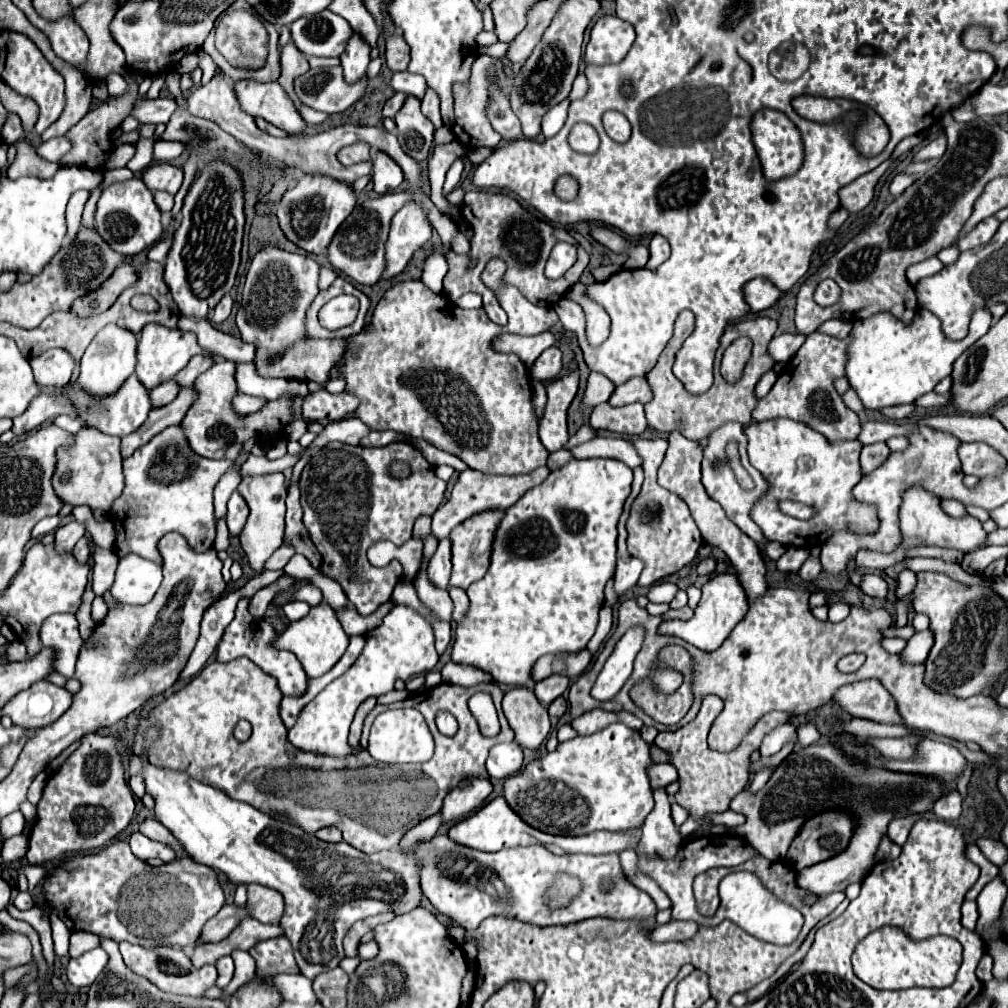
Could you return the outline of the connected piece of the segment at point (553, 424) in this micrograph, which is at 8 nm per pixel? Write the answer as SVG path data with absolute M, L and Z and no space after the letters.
M579 369L569 371L567 375L545 383L549 401L547 401L545 413L543 413L539 420L538 434L539 437L541 437L541 443L545 445L547 451L559 451L559 449L563 449L563 445L565 445L567 439L569 439L569 433L567 433L567 409L569 409L569 405L571 405L575 393L577 393L577 385L579 385Z

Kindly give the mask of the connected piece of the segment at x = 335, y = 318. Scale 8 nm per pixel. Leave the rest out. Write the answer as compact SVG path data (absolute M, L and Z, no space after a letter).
M342 294L327 302L321 309L323 327L345 327L355 321L359 311L359 301L352 295Z

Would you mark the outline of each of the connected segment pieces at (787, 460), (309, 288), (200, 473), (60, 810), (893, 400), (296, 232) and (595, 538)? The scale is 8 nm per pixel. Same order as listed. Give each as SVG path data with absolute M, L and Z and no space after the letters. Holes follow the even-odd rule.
M769 419L769 421L753 421L749 427L745 427L747 431L747 451L749 451L749 461L751 465L761 471L761 475L769 481L769 493L765 493L765 497L761 501L757 501L757 505L753 507L753 521L761 527L763 535L767 541L777 541L785 547L803 547L803 549L813 549L819 547L827 541L827 537L831 537L837 531L851 531L851 533L859 533L859 535L871 535L879 529L879 517L873 505L869 503L861 503L853 497L851 489L859 483L861 479L861 467L859 467L859 453L861 453L861 443L859 441L841 441L841 443L831 443L827 441L821 433L817 433L815 429L811 429L809 425L801 423L801 421L793 421L793 419ZM783 499L791 499L791 501L799 501L805 503L809 507L815 509L813 517L807 521L783 521L783 513L779 511L779 507L773 507L773 501L783 501Z
M275 245L261 249L253 257L243 287L241 307L237 311L237 327L241 339L255 345L255 369L261 377L327 383L329 369L341 359L345 339L303 339L305 311L319 293L317 279L319 265L311 257L287 253ZM279 349L285 349L285 355L275 363L267 363L267 357L279 353Z
M169 427L153 441L137 449L131 457L123 459L125 489L119 499L113 501L107 519L115 529L115 555L121 559L135 553L157 565L163 565L163 557L157 543L163 535L175 531L185 537L189 547L203 553L213 547L215 539L215 513L213 513L213 487L219 477L233 465L233 461L197 457L185 441L179 427Z
M85 735L79 749L47 779L37 805L37 821L29 835L27 861L31 865L55 863L63 859L65 853L101 849L129 825L135 797L127 785L125 769L115 749L117 741L117 735Z
M925 309L917 311L917 317L911 325L897 321L897 317L891 313L871 315L867 319L855 321L849 333L851 339L845 363L847 379L867 409L915 403L921 395L933 391L941 379L951 375L953 363L973 345L973 341L983 337L989 327L991 313L987 309L977 309L969 325L969 335L961 341L951 341L941 331L939 319Z
M303 175L295 183L295 187L285 191L275 215L279 219L279 227L283 229L285 237L289 237L289 241L299 245L307 253L325 253L329 241L333 239L333 233L349 217L355 203L357 195L353 191L353 185L325 175Z
M593 457L593 459L573 459L571 463L567 463L565 467L557 469L557 471L551 471L549 477L529 489L515 505L511 505L505 513L505 519L501 521L497 533L495 533L495 543L493 543L493 553L491 553L491 567L487 571L487 575L481 579L481 581L475 581L469 589L467 589L467 597L469 597L469 609L465 613L465 617L457 623L457 629L455 629L455 641L453 641L453 653L451 653L451 659L455 663L463 663L463 665L473 665L477 669L483 669L487 671L497 683L503 683L503 685L517 685L517 687L533 687L535 683L531 681L529 673L531 673L531 667L533 663L543 657L543 655L549 655L549 653L577 653L577 651L583 651L589 643L589 639L593 637L595 633L595 627L597 627L597 615L599 615L599 609L603 605L603 587L605 583L613 577L615 573L615 551L617 551L617 523L619 523L619 517L623 513L623 503L625 499L629 497L631 493L631 481L633 481L633 471L617 461L617 459L599 459L599 457Z

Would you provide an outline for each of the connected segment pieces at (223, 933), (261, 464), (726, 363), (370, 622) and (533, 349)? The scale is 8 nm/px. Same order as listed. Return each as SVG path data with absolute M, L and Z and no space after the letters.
M225 905L213 919L209 919L201 931L201 937L197 943L213 943L213 941L221 941L225 939L233 929L235 925L249 917L245 913L245 907L235 907L235 905Z
M251 455L249 463L245 463L241 467L241 475L261 475L261 473L277 473L277 471L285 471L287 467L293 467L299 461L299 455L285 455L281 459L269 461L267 457L255 457Z
M748 339L735 340L724 352L721 361L721 374L727 381L739 381L745 363L751 357L752 343Z
M385 603L377 611L373 611L371 615L363 617L353 605L347 605L345 609L337 611L337 619L341 621L341 627L345 629L345 633L349 637L353 637L353 635L365 635L367 631L375 629L377 625L381 625L383 617L391 611L391 607L393 607L393 603Z
M541 333L535 337L523 337L523 335L499 335L493 341L493 349L499 353L515 353L519 359L531 367L535 359L555 343L555 337L551 333Z

